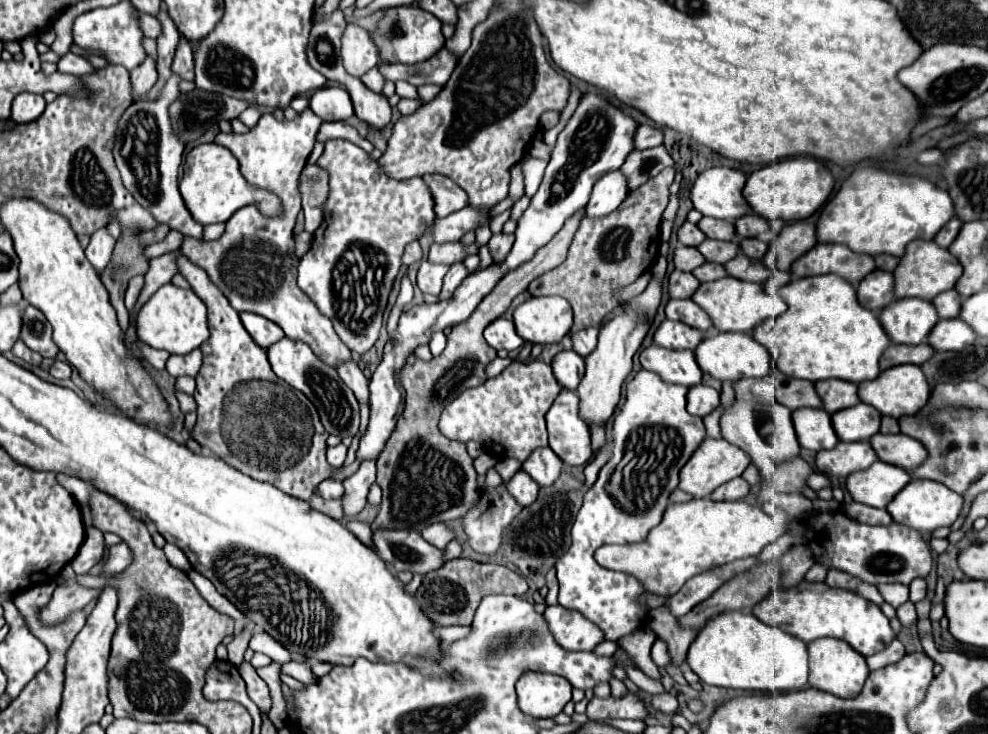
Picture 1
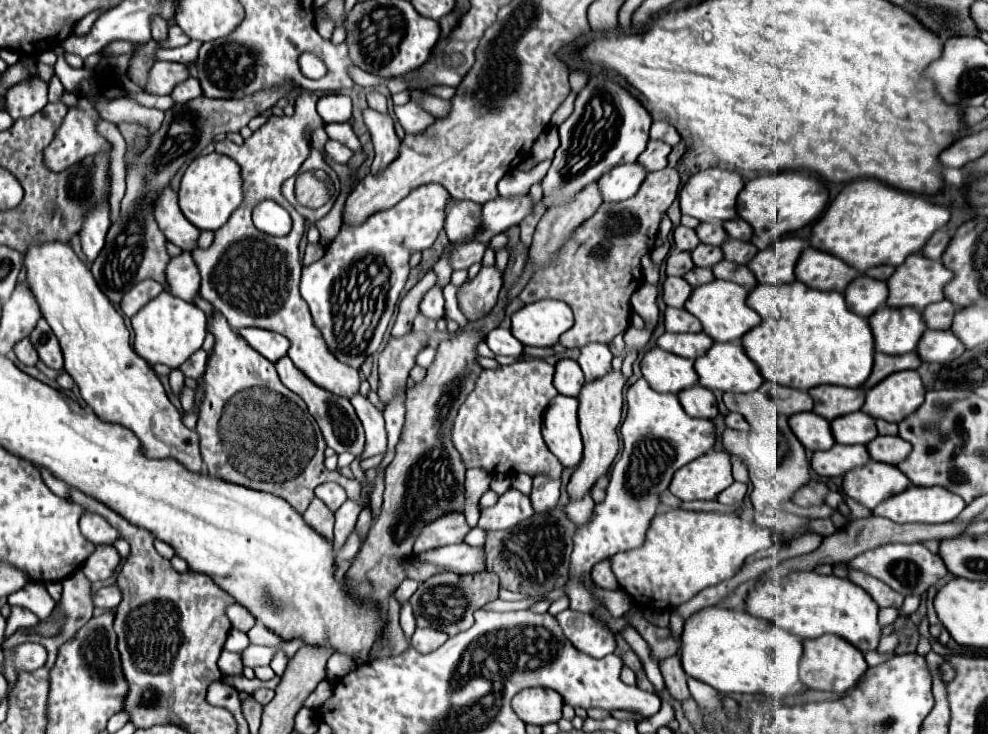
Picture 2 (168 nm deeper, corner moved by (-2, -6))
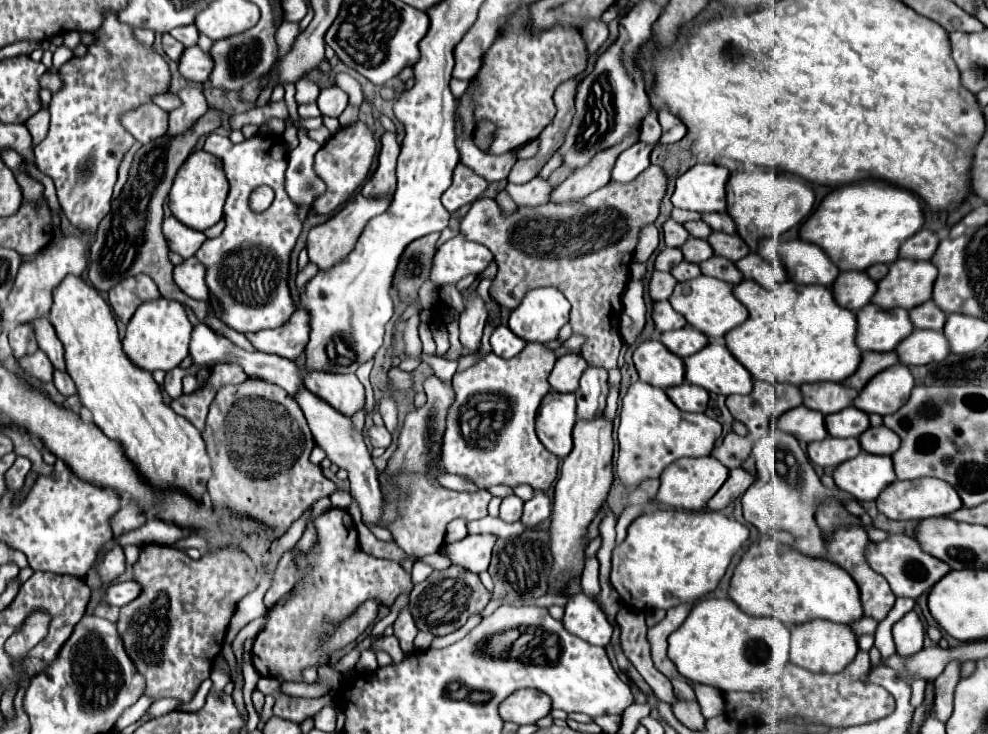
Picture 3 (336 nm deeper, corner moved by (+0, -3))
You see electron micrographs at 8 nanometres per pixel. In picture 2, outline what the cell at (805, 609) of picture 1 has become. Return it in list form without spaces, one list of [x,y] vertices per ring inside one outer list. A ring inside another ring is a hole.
[[[767,570],[759,578],[759,584],[755,584],[755,592],[747,596],[745,608],[751,616],[769,620],[801,640],[837,634],[859,650],[869,652],[877,648],[881,638],[881,626],[877,622],[879,606],[875,600],[863,588],[851,584],[851,580],[833,574],[823,576],[817,572],[791,572],[787,576],[777,576],[773,570]]]

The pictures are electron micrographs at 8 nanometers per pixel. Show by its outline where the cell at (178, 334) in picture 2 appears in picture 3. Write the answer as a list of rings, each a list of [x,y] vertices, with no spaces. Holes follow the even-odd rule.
[[[159,297],[159,299],[145,301],[139,305],[139,309],[135,311],[135,315],[131,317],[131,321],[127,325],[123,349],[125,349],[127,357],[137,367],[143,367],[151,373],[155,369],[171,371],[189,355],[191,333],[193,333],[193,325],[187,317],[185,307],[177,301],[169,301],[169,299]]]

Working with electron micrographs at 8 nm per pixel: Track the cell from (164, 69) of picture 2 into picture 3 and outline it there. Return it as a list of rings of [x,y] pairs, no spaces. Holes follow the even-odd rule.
[[[199,47],[185,49],[177,63],[177,71],[181,73],[181,77],[185,77],[187,81],[195,81],[195,83],[207,81],[209,69],[213,69],[213,61],[209,61],[209,53],[201,51]]]

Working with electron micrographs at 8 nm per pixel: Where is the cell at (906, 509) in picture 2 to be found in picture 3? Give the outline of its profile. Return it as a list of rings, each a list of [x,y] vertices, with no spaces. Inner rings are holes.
[[[935,477],[915,479],[915,481],[895,481],[893,485],[889,485],[881,491],[881,495],[877,497],[875,503],[877,503],[879,513],[883,513],[889,519],[897,519],[897,521],[903,521],[903,519],[921,521],[921,519],[929,519],[929,517],[943,517],[943,515],[949,515],[963,507],[955,489],[949,483],[935,479]]]

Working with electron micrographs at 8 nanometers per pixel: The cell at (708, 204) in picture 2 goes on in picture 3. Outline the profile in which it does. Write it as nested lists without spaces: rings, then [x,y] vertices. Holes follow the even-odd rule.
[[[697,163],[675,181],[671,203],[697,213],[723,213],[727,209],[727,181],[731,173],[719,165]]]

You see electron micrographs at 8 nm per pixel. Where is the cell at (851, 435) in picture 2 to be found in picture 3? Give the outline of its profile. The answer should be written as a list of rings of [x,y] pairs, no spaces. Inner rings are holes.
[[[851,405],[841,413],[831,413],[825,417],[825,427],[831,437],[859,437],[869,429],[869,415]]]

